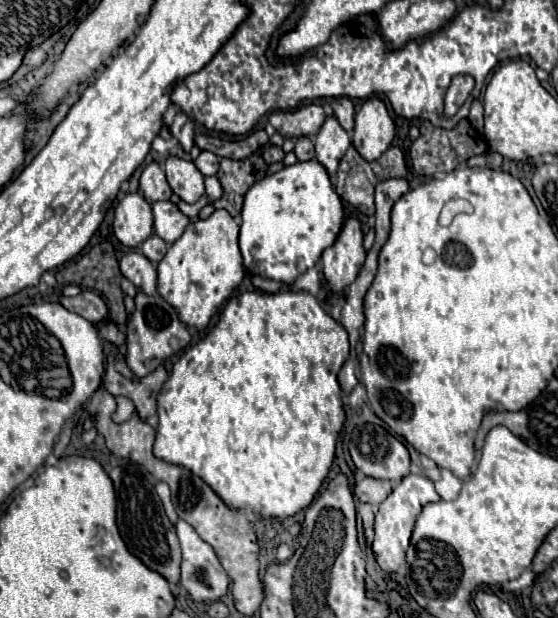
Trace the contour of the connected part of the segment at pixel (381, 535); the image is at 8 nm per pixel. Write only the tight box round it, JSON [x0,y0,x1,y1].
[372,474,440,574]

